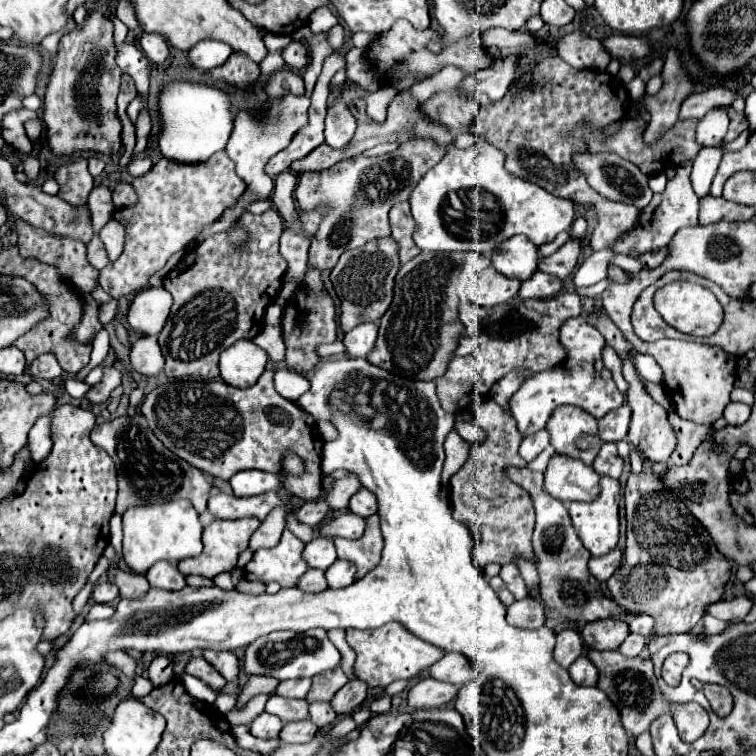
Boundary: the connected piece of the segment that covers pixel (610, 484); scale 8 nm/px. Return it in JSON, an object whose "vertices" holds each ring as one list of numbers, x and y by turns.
{"vertices":[[601,477,601,493,595,501,575,501,569,505,575,531,593,555,607,553,619,541,619,499,619,481,613,477]]}

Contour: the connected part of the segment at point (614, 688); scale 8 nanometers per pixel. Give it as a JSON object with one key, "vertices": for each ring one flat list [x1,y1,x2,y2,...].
{"vertices":[[589,649,587,655,591,657,591,661,599,669,599,683,597,683,597,687,601,691,605,691,607,697,615,703,615,707,621,713,623,727,627,729,629,735,637,737,639,733,649,729,651,721,655,721,655,717,659,717,659,713,665,713,669,709,669,705,663,701,663,697,659,693,657,679,653,675,651,659,625,657,619,651,597,651,597,649]]}

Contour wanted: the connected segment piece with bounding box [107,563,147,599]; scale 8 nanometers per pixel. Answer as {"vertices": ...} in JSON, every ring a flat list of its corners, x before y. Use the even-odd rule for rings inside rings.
{"vertices":[[113,563,107,569,107,579,119,587,121,597,131,597,133,599,133,597,141,597,147,591,145,575,125,573,117,565,113,565]]}

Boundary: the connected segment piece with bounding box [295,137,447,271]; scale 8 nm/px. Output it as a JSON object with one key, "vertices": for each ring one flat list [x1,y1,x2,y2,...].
{"vertices":[[409,137,399,145,395,153,379,155,375,159,353,157,319,173,303,173,295,189,295,199,299,203,337,203,337,209,333,209,327,219,323,219,319,231,311,241,307,263,309,269,333,269,343,251,357,249,367,241,391,235,387,217,389,209,399,201,407,201,411,189,419,183,423,173,437,165,445,153,447,147,439,145,437,141,429,141,425,137]]}

